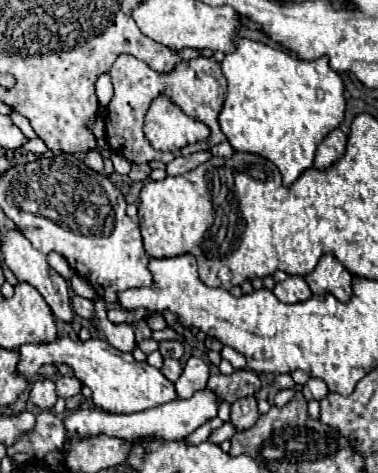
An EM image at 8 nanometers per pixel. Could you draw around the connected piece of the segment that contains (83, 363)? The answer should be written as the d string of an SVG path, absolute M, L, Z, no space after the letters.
M64 336L64 338L56 338L50 344L24 344L20 346L18 352L20 352L20 360L16 370L26 378L36 376L42 364L68 364L74 376L92 390L94 404L106 412L130 414L130 412L156 408L176 398L174 384L158 368L152 368L148 362L136 362L130 352L116 350L104 338L74 342L68 336Z

